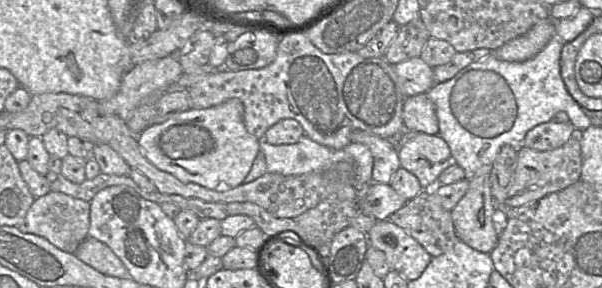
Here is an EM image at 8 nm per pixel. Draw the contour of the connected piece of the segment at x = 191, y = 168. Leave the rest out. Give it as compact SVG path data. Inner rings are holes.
M238 98L202 109L189 109L168 120L148 126L138 137L145 157L159 170L170 173L184 183L196 183L207 189L230 189L243 183L260 151L259 139L250 134L244 124L244 105Z

